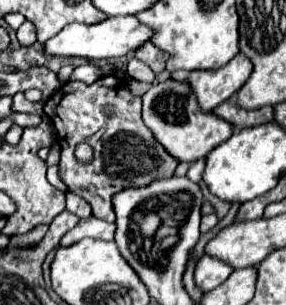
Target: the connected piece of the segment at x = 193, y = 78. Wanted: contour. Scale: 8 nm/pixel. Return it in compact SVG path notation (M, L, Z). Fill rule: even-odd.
M238 53L220 69L204 71L174 71L172 79L188 81L198 97L202 111L212 111L222 101L228 101L250 77L252 65L244 53Z

